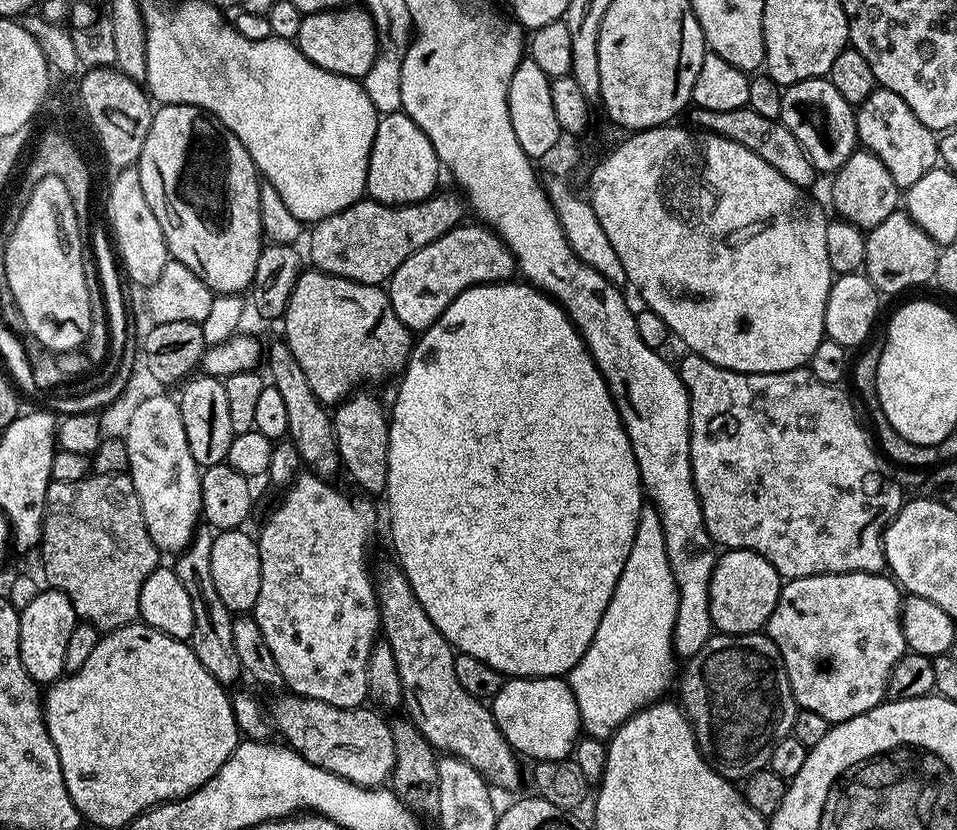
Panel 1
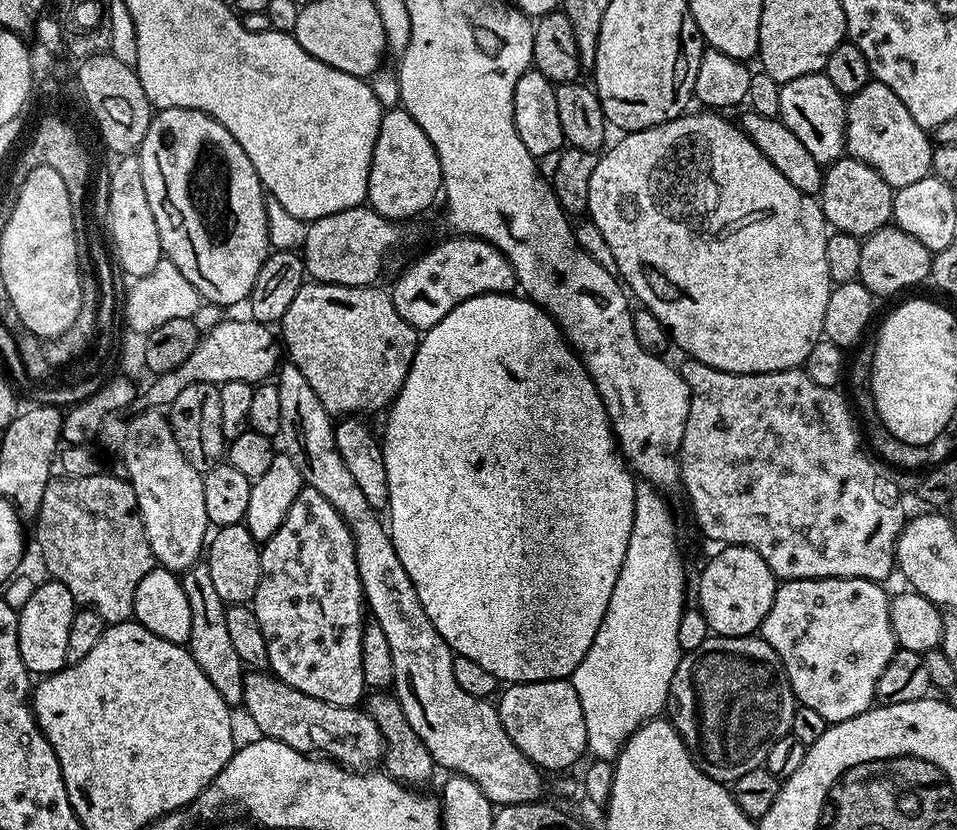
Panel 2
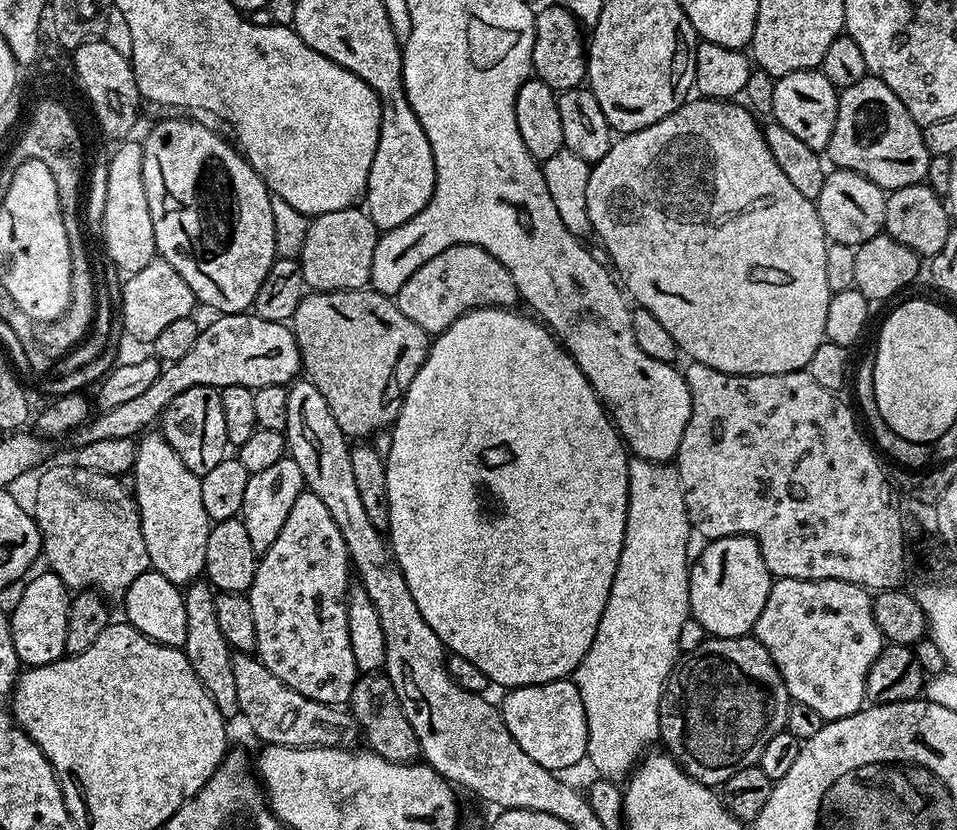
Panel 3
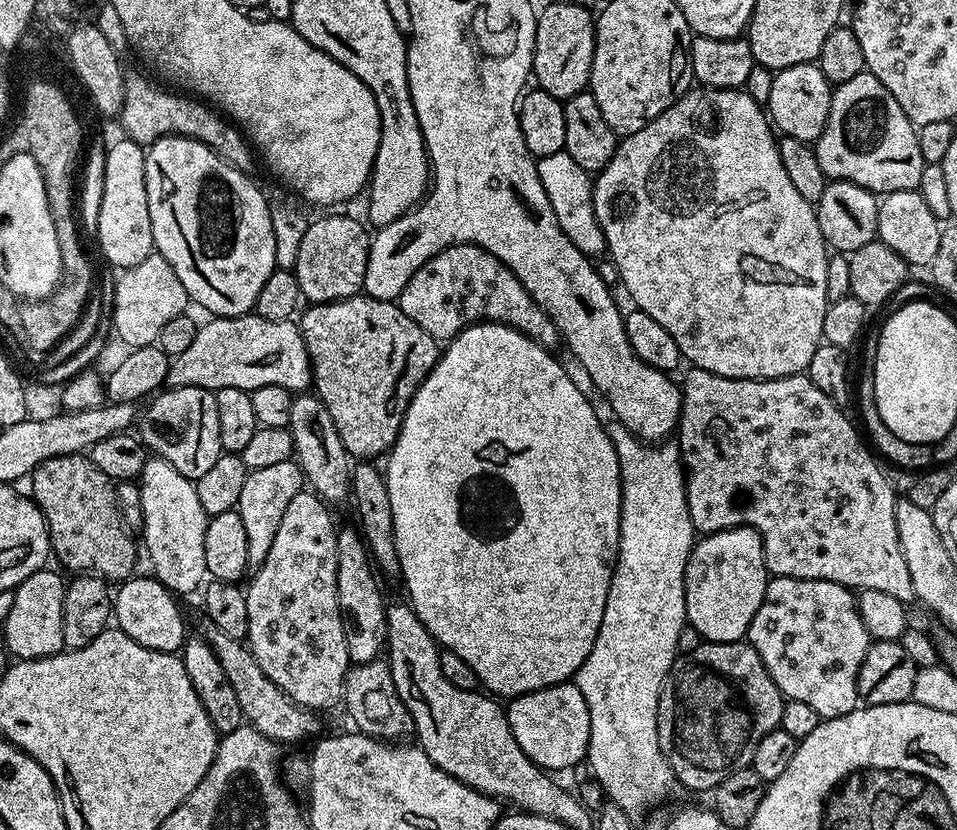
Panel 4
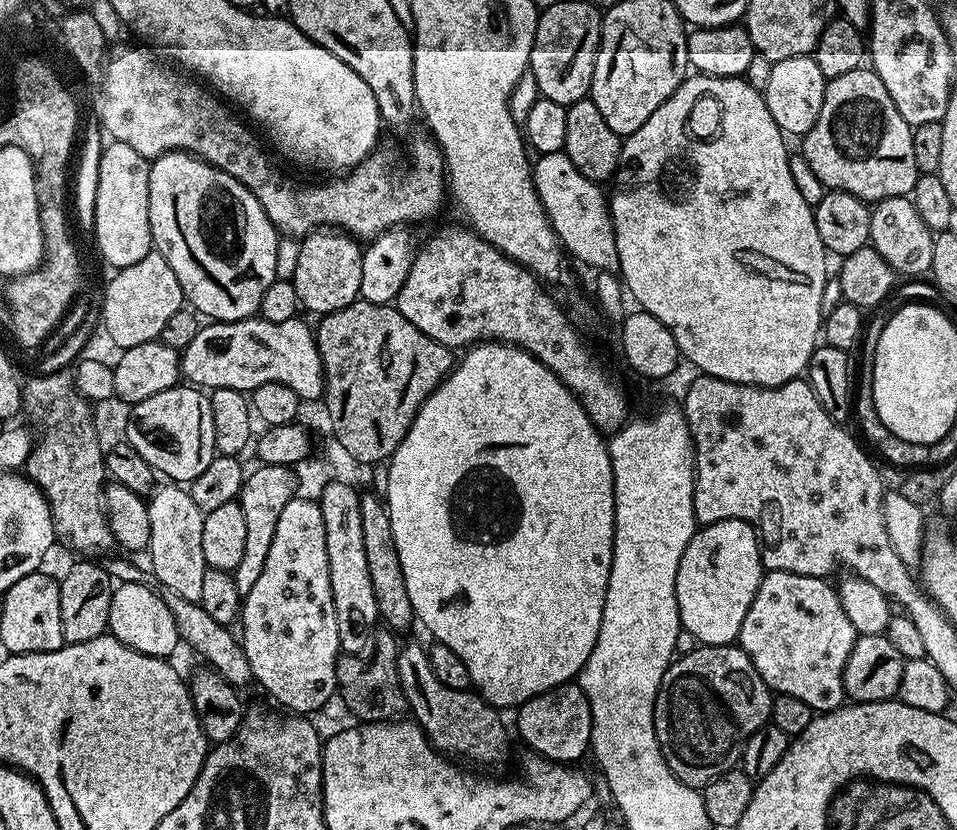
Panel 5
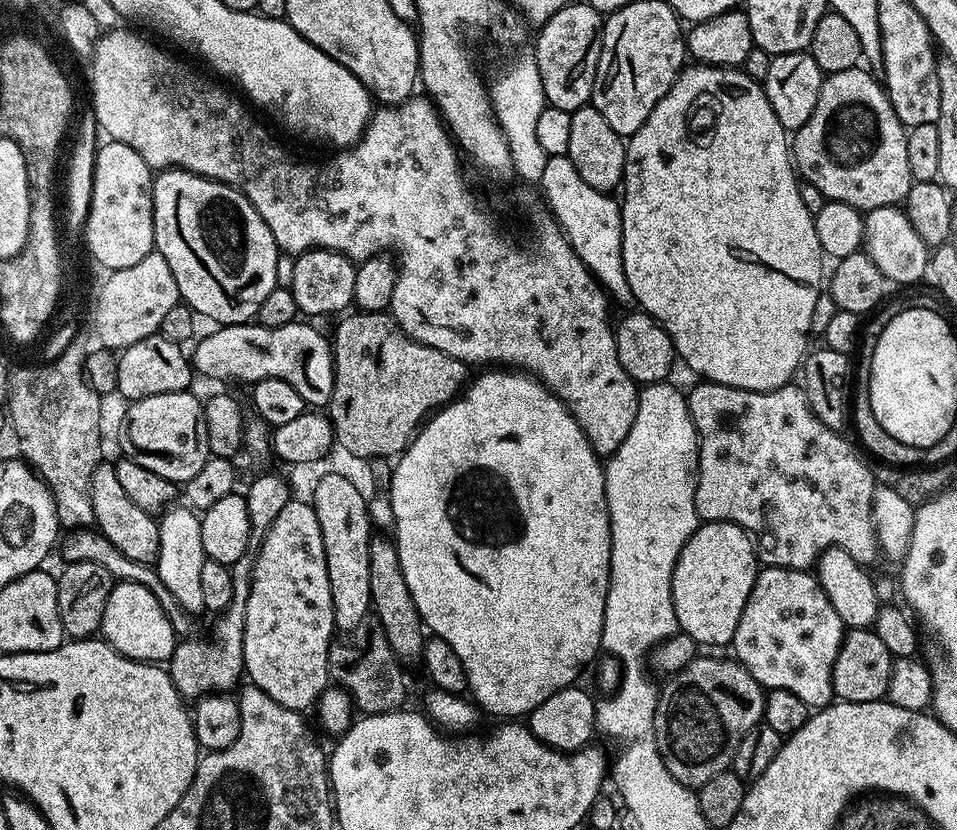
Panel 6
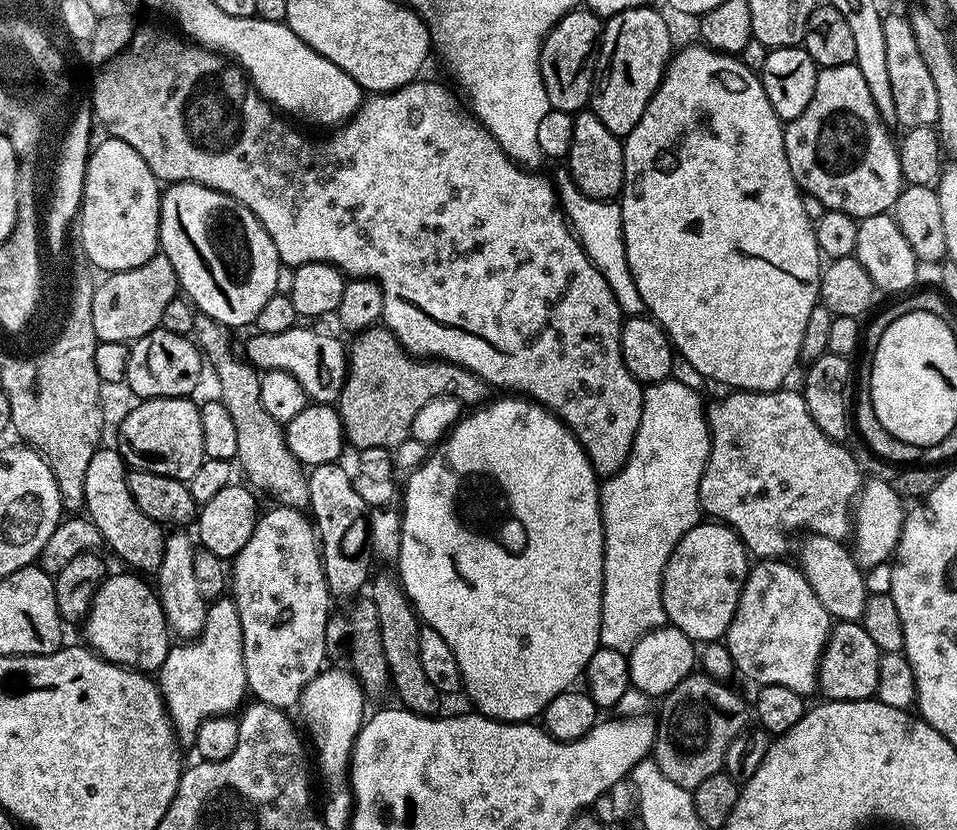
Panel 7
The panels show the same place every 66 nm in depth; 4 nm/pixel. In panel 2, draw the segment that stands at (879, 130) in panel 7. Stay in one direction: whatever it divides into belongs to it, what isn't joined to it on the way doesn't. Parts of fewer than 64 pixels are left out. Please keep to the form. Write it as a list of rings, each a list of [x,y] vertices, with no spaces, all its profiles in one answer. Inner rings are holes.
[[[869,82],[847,101],[844,110],[844,147],[847,155],[866,162],[892,189],[910,186],[932,170],[933,141],[902,106],[890,86]]]

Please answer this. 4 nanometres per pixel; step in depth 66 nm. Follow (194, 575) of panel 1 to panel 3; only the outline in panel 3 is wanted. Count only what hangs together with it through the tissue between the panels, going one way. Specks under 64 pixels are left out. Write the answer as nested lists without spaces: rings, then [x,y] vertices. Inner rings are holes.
[[[193,582],[183,589],[186,606],[186,642],[184,653],[194,666],[194,674],[198,674],[198,682],[214,698],[214,706],[226,718],[235,717],[240,711],[238,706],[238,685],[234,682],[233,651],[228,647],[226,638],[222,638],[222,630],[218,630],[218,617],[214,614],[216,592],[207,582]]]

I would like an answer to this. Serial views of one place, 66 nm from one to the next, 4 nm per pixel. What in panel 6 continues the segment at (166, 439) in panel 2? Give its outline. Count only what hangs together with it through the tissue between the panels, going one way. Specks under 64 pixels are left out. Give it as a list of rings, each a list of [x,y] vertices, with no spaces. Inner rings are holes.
[[[172,506],[159,517],[160,552],[157,554],[154,567],[156,573],[166,582],[170,594],[180,605],[193,614],[204,612],[202,602],[202,562],[206,559],[202,550],[202,530],[200,516],[187,506]]]

